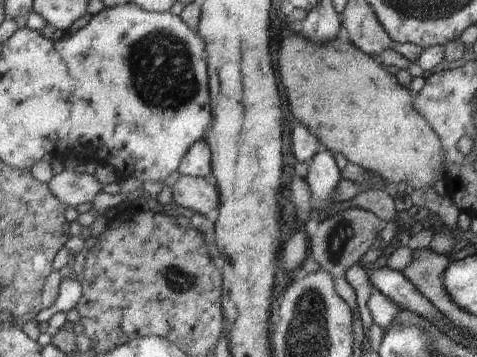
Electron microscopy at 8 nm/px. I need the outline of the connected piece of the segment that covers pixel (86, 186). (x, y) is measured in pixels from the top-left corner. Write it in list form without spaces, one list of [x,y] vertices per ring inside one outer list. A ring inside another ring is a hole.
[[[82,168],[62,170],[50,182],[52,192],[70,206],[80,206],[84,202],[94,202],[105,190],[104,184],[95,175],[85,173]]]

